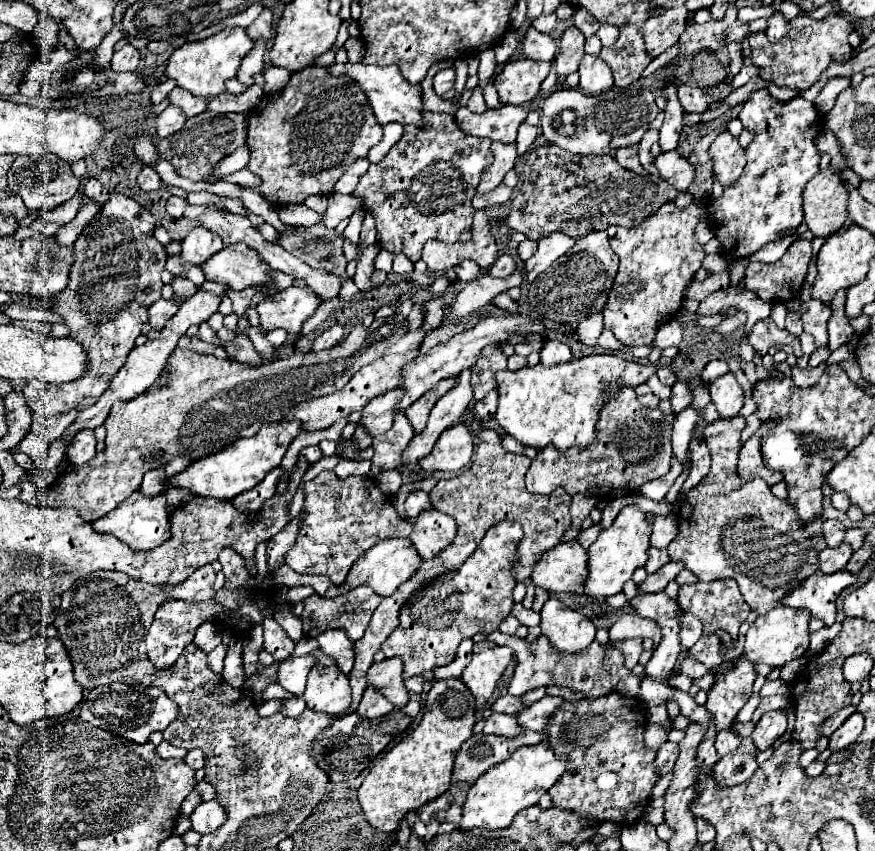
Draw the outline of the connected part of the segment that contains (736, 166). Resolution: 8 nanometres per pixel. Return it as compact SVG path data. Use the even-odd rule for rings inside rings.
M725 131L715 139L709 153L713 157L715 177L721 181L721 185L735 185L745 169L745 149L739 145L739 141L729 131Z

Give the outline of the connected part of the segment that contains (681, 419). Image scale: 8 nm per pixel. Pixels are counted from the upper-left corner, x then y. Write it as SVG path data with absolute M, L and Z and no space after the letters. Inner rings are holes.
M689 407L685 411L681 411L675 417L675 425L673 425L673 453L677 455L677 459L681 459L687 465L687 449L689 449L689 441L693 437L695 425L699 423L699 413Z

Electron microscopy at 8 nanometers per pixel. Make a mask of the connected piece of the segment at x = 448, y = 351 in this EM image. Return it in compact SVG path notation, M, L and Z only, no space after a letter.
M505 315L505 317L485 317L481 319L473 329L459 333L457 337L451 337L447 343L439 343L433 349L429 349L425 355L419 355L415 361L411 361L409 365L405 365L403 369L403 389L405 395L399 403L401 411L415 403L423 393L427 393L429 389L433 389L439 381L447 379L447 377L455 377L459 375L463 369L469 369L475 365L477 357L481 355L481 349L491 345L491 343L505 343L511 335L531 335L531 333L545 333L545 327L541 325L539 319L533 319L529 315Z

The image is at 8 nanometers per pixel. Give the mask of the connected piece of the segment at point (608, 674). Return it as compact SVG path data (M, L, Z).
M493 631L487 639L499 643L499 645L507 645L515 651L517 669L509 683L509 693L515 697L521 697L525 691L529 691L533 687L541 687L541 685L543 687L547 687L547 685L569 687L575 691L583 691L587 697L603 697L603 695L611 693L613 689L617 689L621 695L627 695L627 697L639 697L641 677L635 677L625 667L625 663L623 663L625 659L621 657L619 649L593 641L589 645L589 649L585 649L585 653L561 653L561 651L553 649L553 645L549 645L549 639L543 635L537 639L537 643L531 645L525 639L509 637L509 635L503 635L501 631Z

